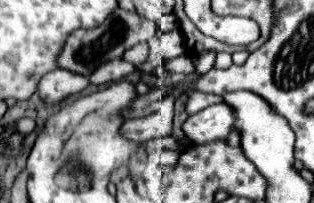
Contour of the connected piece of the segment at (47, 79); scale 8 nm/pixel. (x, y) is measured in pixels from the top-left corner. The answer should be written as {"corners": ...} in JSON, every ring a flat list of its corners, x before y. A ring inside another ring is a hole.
{"corners":[[57,68,57,70,47,72,39,80,37,92,39,92,39,96,41,96,43,102,57,104,57,102,61,102,67,96,81,92,87,84,89,84,89,80,85,76,77,76,75,72]]}

